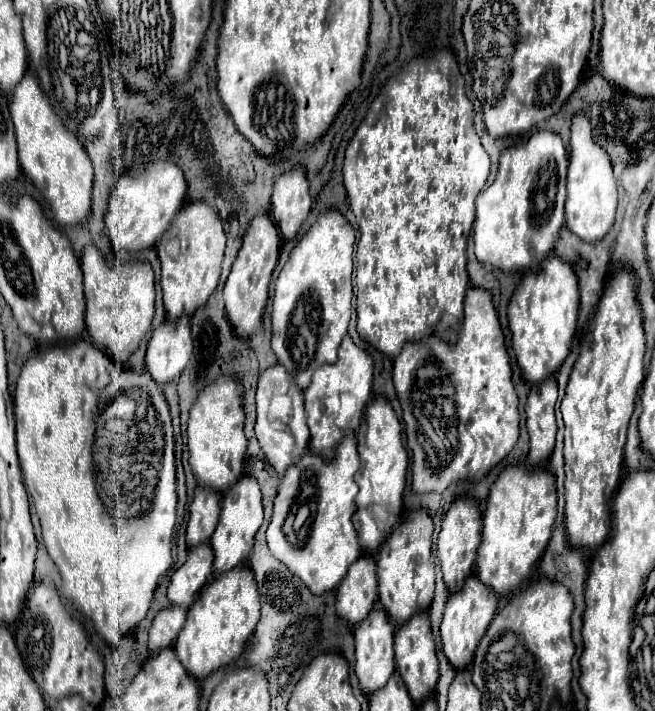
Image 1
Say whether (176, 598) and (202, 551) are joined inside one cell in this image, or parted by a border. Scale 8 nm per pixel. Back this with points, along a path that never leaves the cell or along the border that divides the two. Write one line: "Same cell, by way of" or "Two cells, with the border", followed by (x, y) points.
Same cell, by way of (182, 575)

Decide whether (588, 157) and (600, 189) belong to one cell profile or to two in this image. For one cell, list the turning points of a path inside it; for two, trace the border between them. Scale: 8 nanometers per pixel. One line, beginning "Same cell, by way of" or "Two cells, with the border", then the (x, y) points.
Same cell, by way of (593, 172)

